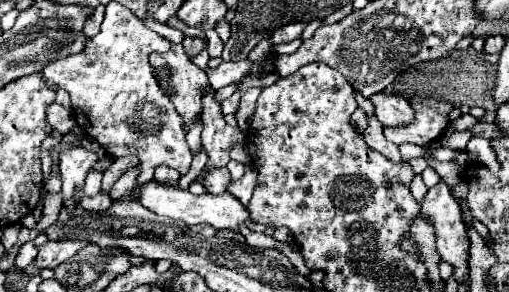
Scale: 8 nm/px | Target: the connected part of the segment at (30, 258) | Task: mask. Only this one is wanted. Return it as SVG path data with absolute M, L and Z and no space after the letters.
M40 232L32 242L22 244L22 246L20 246L20 250L18 250L18 256L16 256L16 266L24 270L30 262L34 262L34 256L38 254L38 248L40 248L42 244L46 244L48 241L46 234L44 232Z

